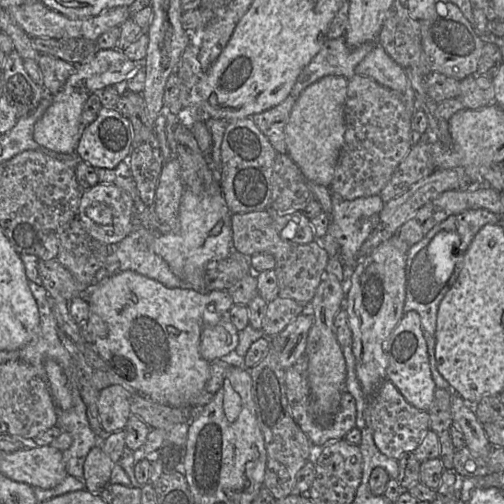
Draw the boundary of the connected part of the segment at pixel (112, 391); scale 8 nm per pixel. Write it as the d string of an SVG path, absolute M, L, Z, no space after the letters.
M110 385L98 393L97 410L105 434L123 430L130 416L129 394L122 386Z

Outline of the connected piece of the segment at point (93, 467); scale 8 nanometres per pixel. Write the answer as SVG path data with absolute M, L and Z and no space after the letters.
M99 444L92 447L83 465L85 489L90 493L100 494L109 483L112 466L112 460L104 453Z

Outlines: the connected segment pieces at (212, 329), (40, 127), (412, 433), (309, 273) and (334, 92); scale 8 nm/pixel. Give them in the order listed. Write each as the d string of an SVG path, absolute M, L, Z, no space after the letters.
M228 317L214 326L203 326L200 336L200 354L209 363L220 360L236 349L238 330Z
M117 48L99 50L90 61L76 65L63 88L53 96L51 104L35 123L33 139L50 151L62 154L75 153L81 131L85 127L81 123L81 113L89 96L100 93L109 86L124 86L125 80L138 67L138 63L130 60Z
M388 379L383 381L375 395L369 399L368 405L375 445L390 458L398 460L403 454L413 453L430 430L428 412L420 411L409 404Z
M266 210L232 214L231 225L234 250L247 257L257 253L269 253L275 258L276 264L273 270L278 281L278 296L290 298L303 307L309 306L317 287L325 276L329 260L327 251L315 241L308 244L297 244L282 239Z
M327 75L305 88L295 100L285 126L287 154L309 182L329 187L344 144L348 80Z

